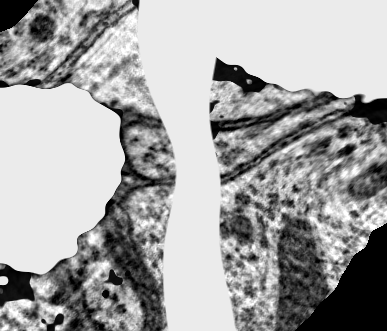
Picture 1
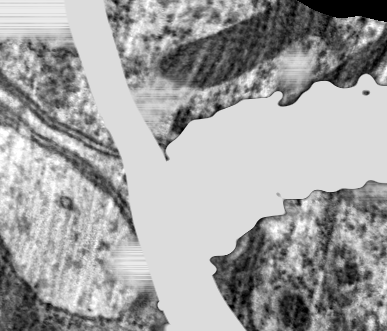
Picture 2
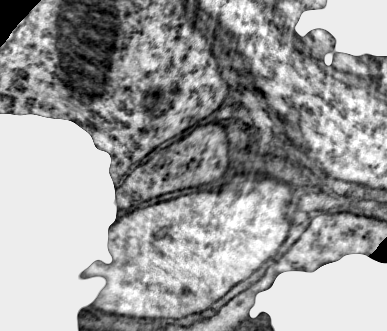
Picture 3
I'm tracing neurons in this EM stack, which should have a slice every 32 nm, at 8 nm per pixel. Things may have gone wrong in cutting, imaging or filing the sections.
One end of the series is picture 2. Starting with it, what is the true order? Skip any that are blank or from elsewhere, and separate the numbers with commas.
2, 1, 3

